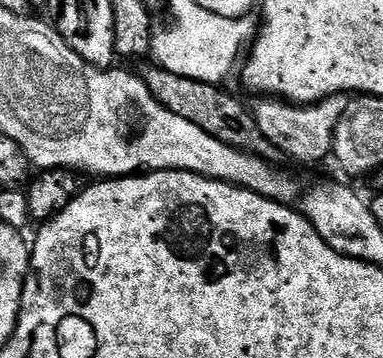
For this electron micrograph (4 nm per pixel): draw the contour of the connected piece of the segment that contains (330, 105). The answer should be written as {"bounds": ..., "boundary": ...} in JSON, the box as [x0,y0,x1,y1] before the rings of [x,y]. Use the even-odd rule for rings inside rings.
{"bounds":[253,95,351,165],"boundary":[[[346,95],[326,97],[314,105],[296,105],[281,99],[262,99],[258,106],[253,106],[254,122],[263,141],[272,143],[283,158],[291,157],[294,161],[303,161],[314,165],[317,161],[329,158],[334,145],[334,132],[349,107],[351,98]]]}

